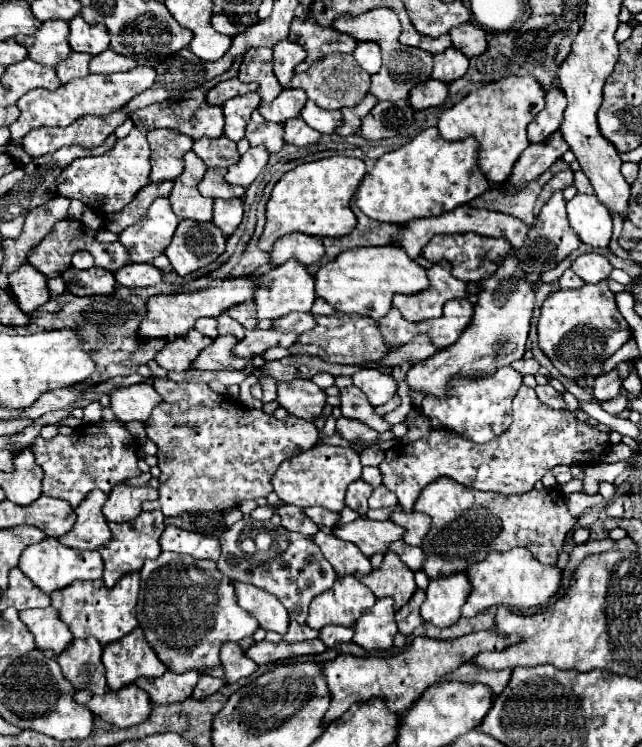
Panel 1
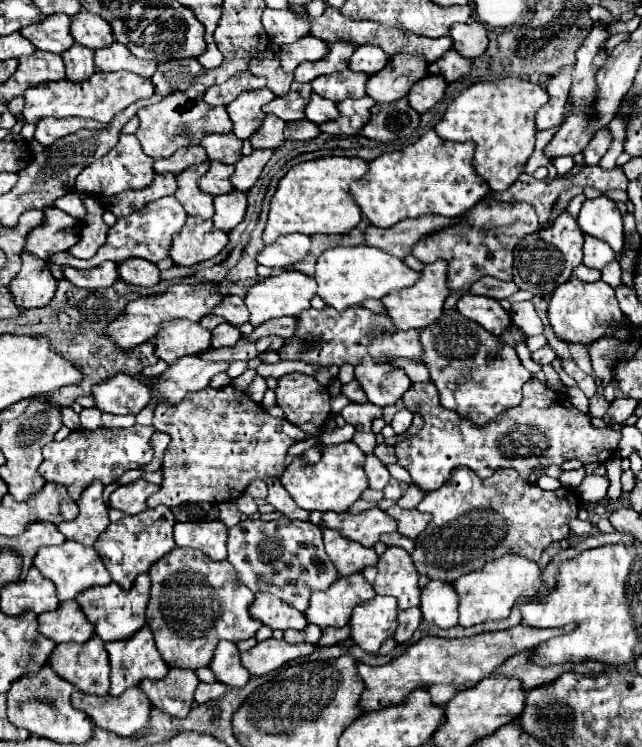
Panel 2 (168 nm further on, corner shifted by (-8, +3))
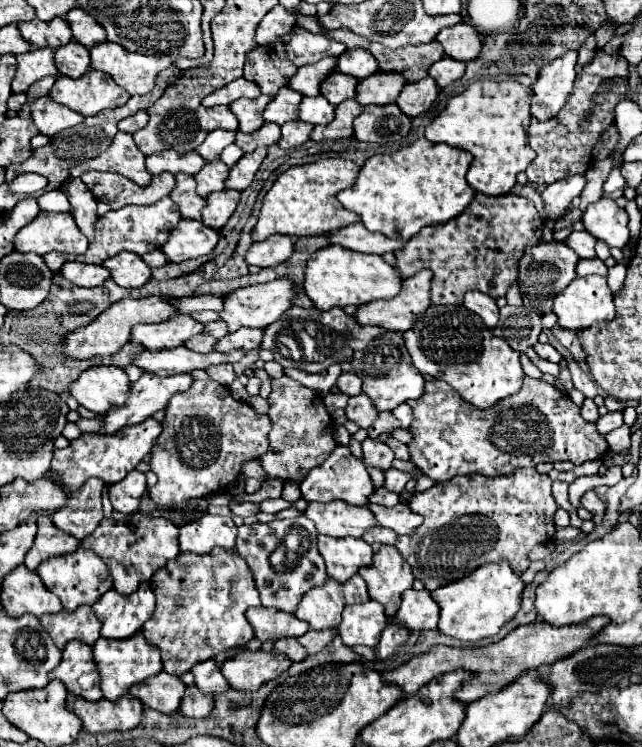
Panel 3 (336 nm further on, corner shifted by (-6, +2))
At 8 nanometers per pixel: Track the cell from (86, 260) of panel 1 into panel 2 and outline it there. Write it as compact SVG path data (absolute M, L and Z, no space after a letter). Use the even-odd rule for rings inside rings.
M163 197L159 201L147 203L141 211L135 211L127 219L119 219L113 227L109 227L107 243L103 247L99 247L95 257L75 259L69 253L57 253L55 257L51 257L51 263L61 263L61 265L77 267L77 269L91 269L91 267L101 265L103 261L121 263L121 261L131 259L131 257L141 257L141 259L147 259L151 263L159 263L161 259L169 257L171 241L179 233L179 229L183 227L185 219L187 219L187 213L183 211L181 203L175 197Z

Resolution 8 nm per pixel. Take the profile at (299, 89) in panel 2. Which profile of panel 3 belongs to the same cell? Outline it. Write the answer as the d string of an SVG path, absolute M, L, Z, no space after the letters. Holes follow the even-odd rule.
M289 86L281 88L279 94L273 98L273 102L269 102L269 106L263 112L265 122L275 122L275 124L285 124L289 120L297 120L297 108L301 102L301 94L297 94L295 90L289 90Z

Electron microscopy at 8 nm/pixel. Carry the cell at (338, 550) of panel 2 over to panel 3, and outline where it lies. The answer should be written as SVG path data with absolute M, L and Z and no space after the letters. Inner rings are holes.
M317 538L319 554L325 560L327 574L339 582L349 580L359 568L371 566L373 550L361 538Z

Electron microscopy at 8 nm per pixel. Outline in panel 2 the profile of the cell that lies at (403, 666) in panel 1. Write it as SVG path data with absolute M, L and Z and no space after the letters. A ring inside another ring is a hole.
M573 623L563 629L535 629L535 627L527 627L527 625L517 625L507 631L479 633L479 635L465 637L465 639L439 639L439 637L427 635L427 637L419 639L417 643L413 643L411 647L407 647L407 651L403 655L395 657L393 661L389 661L385 665L379 665L379 667L365 665L365 663L357 665L357 671L365 683L365 689L359 699L359 709L373 711L373 709L379 709L385 705L401 703L413 689L419 689L419 687L427 689L427 693L431 695L435 705L443 707L447 701L451 701L451 697L457 691L475 685L483 677L489 677L511 655L533 649L535 645L539 645L555 635L569 633L573 627L575 627Z

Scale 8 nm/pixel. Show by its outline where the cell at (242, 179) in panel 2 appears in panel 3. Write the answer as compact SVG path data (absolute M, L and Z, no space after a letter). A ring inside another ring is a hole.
M265 146L257 148L251 154L243 154L243 158L231 168L229 178L225 180L225 188L239 190L239 192L245 190L253 182L253 176L259 170L259 166L261 166L261 162L263 162L265 156L267 156L267 148Z

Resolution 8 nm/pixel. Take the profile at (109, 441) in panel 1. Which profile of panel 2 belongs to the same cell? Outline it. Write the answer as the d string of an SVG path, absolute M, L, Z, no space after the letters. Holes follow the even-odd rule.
M133 425L129 429L107 429L107 427L99 427L95 431L75 429L69 433L67 439L51 441L43 449L41 475L49 483L65 485L71 499L77 501L81 493L87 489L87 485L91 485L91 481L101 481L103 485L109 485L115 483L125 471L147 465L153 459L153 449L151 449L153 431L155 431L153 427L143 427L143 425ZM127 453L141 455L141 461L131 459L131 455Z

